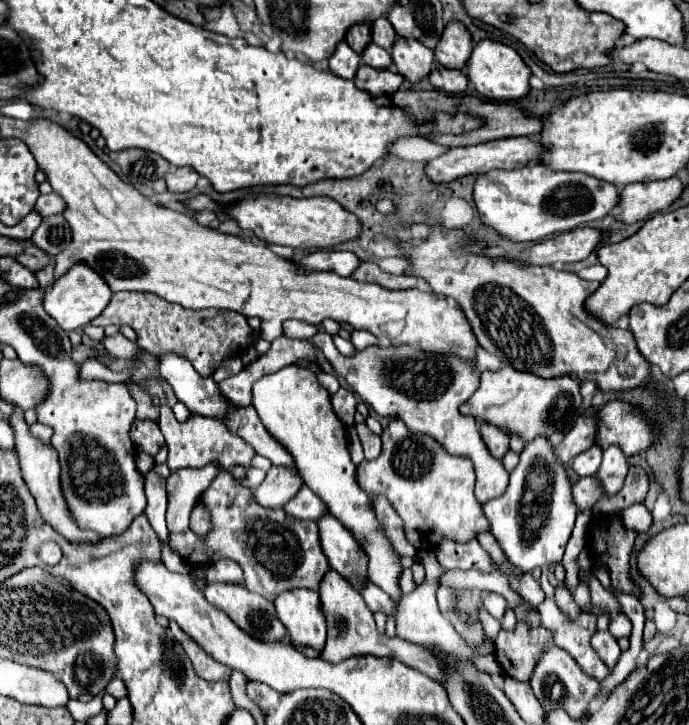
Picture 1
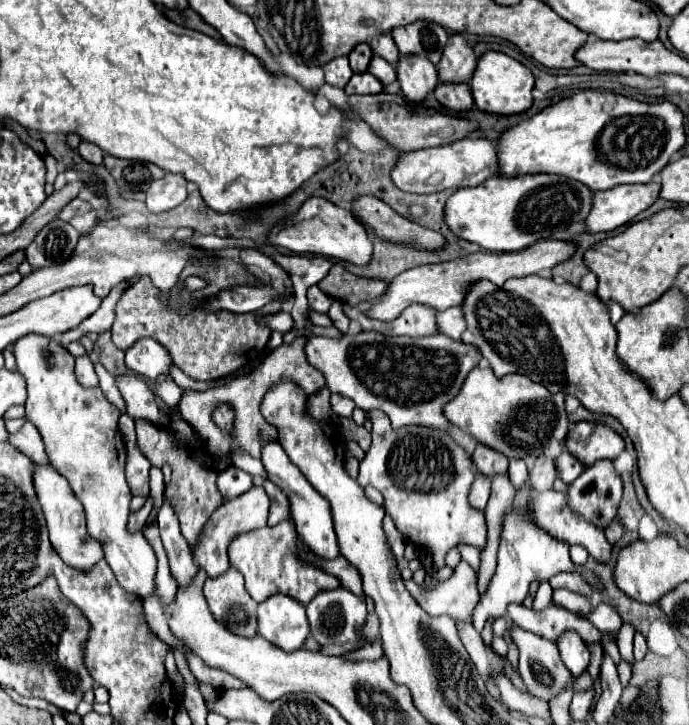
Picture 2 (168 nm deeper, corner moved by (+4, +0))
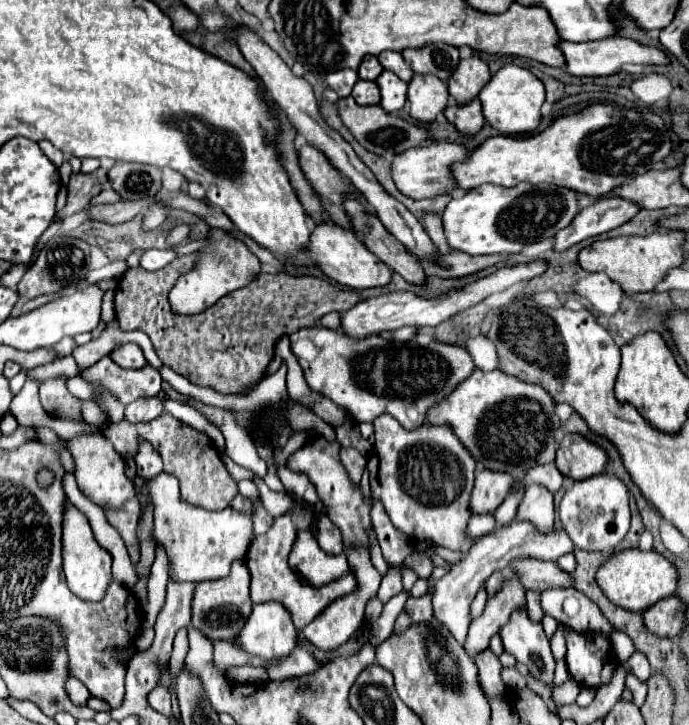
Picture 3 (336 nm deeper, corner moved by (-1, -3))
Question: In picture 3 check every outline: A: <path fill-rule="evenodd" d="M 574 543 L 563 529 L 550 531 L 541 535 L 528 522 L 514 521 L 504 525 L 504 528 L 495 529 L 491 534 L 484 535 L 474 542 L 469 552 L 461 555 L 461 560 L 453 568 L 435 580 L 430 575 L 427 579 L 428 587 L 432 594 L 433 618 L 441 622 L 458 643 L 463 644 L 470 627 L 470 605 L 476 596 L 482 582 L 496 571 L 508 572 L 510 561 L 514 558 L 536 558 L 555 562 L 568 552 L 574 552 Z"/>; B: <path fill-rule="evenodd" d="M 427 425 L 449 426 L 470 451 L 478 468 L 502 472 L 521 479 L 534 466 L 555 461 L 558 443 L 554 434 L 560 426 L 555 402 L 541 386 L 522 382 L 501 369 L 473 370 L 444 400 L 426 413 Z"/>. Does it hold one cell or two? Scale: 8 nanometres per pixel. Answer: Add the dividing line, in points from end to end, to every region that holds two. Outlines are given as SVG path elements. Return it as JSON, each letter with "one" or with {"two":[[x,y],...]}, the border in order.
{"A":"one","B":"one"}

